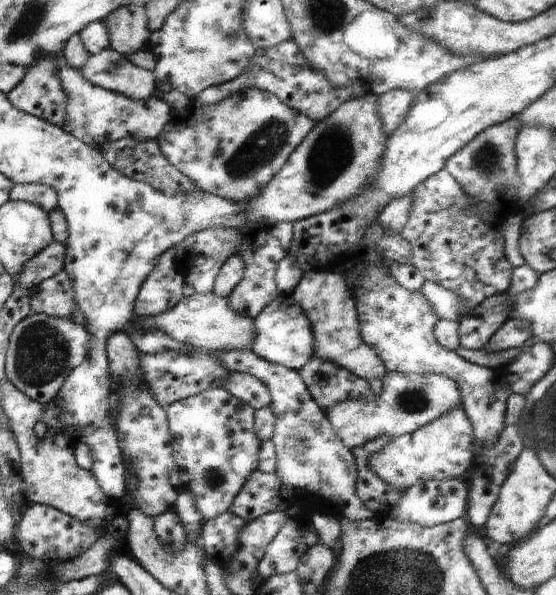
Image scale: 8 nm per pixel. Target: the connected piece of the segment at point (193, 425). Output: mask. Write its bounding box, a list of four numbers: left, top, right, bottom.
[166,387,263,520]

